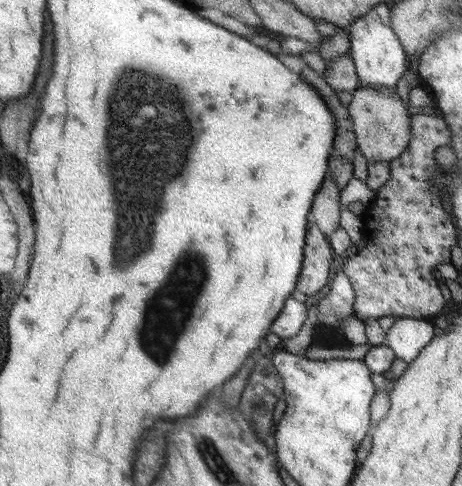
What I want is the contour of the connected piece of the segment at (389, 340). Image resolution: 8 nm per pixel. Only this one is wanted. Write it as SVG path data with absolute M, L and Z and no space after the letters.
M410 317L396 318L386 332L386 344L395 357L405 363L412 363L434 338L430 320Z

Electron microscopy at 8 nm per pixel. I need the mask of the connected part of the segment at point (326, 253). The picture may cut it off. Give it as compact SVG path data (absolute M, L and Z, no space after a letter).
M310 220L303 270L296 291L311 295L322 290L328 284L330 266L332 266L332 248L326 236L318 230L318 225Z

